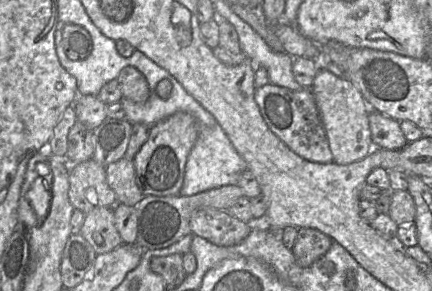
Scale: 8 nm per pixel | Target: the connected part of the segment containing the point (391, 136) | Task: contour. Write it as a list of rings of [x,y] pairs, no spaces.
[[[372,109],[369,111],[368,118],[375,148],[398,150],[408,144],[399,121]]]

